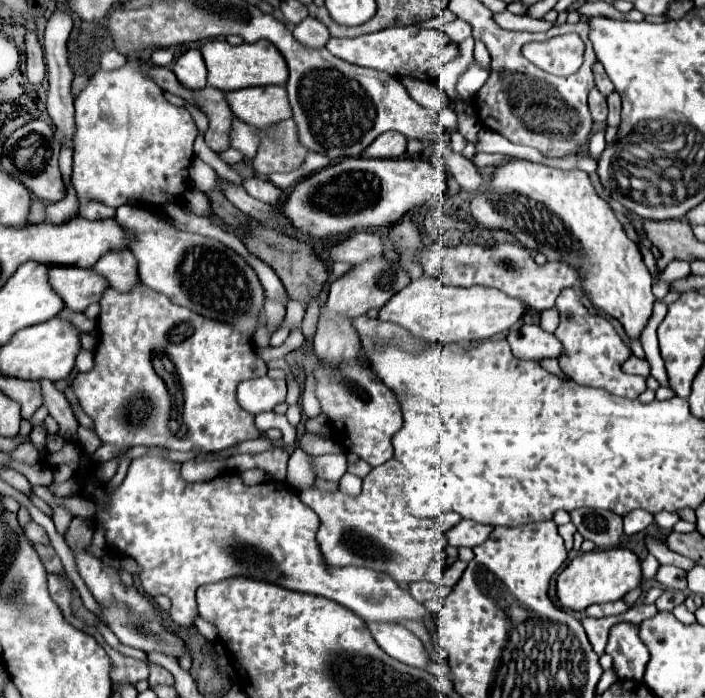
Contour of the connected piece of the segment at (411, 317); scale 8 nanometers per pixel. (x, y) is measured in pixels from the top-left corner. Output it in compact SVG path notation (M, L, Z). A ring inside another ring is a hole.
M420 277L396 293L382 309L382 321L392 321L412 335L438 345L462 343L462 341L484 341L500 335L514 327L522 317L534 315L536 309L526 305L520 297L510 297L498 289L472 285L472 287L452 287L444 285L434 277Z

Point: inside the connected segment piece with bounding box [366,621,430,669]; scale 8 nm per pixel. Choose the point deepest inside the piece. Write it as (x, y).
(401, 644)

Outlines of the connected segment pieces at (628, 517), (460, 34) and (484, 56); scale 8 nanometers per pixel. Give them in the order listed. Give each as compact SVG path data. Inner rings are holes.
M630 511L624 515L624 533L634 535L644 531L652 523L652 515L646 511Z
M456 19L456 21L448 23L448 25L444 25L442 33L450 35L456 43L462 43L466 37L470 37L470 25L464 23L464 21L460 21L460 19Z
M475 39L474 58L479 65L488 69L491 61L490 55L482 41L478 41L477 39Z

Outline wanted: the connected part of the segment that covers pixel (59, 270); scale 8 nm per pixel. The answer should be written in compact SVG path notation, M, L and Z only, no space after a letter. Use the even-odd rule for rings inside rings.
M52 267L50 285L54 285L54 291L62 297L66 307L76 313L82 313L88 305L98 303L104 289L108 289L108 281L104 277L80 267Z

